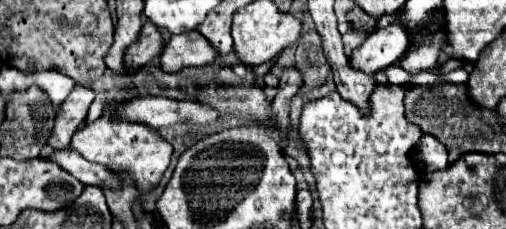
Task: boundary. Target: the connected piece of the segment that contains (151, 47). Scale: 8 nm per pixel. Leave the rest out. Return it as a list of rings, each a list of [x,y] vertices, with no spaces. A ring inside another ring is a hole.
[[[147,22],[139,32],[137,42],[133,42],[125,50],[123,62],[127,62],[127,72],[135,72],[135,70],[143,68],[157,54],[161,54],[161,48],[163,48],[163,38],[161,38],[159,30],[151,22]]]

